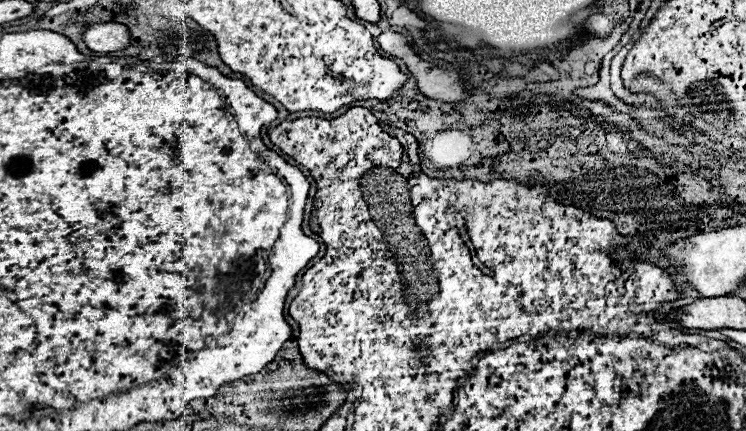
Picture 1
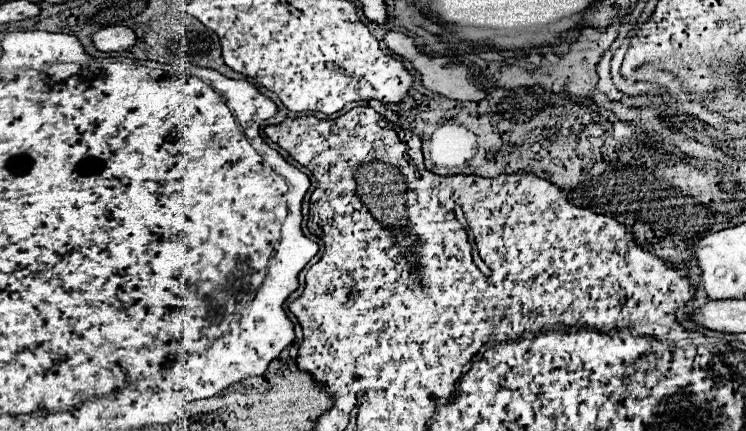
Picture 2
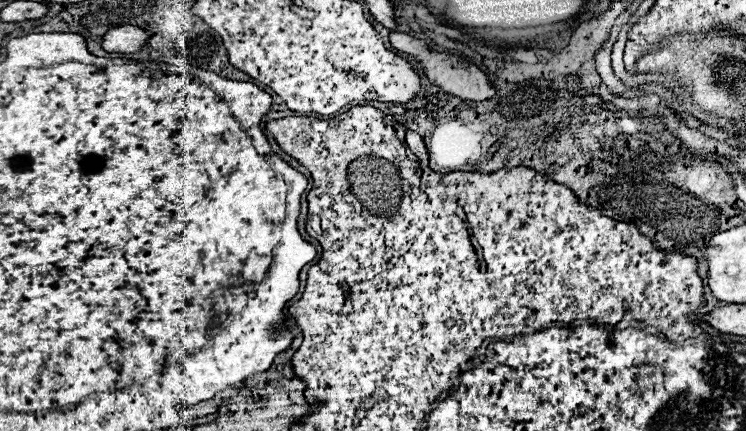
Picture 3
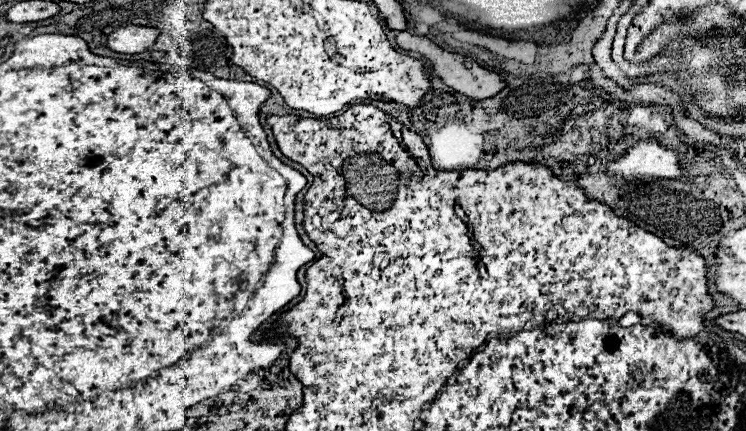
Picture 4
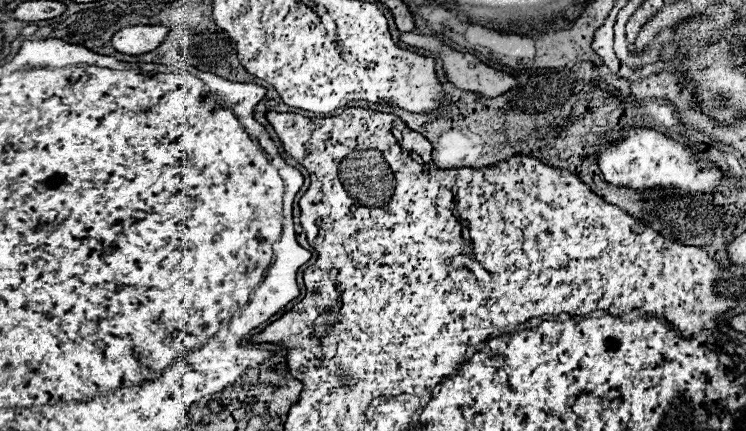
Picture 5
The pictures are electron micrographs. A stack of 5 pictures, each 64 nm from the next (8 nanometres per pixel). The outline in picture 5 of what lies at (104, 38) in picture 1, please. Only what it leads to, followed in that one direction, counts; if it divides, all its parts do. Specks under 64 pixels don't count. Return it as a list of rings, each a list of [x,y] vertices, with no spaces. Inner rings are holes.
[[[128,26],[112,36],[112,46],[122,54],[146,54],[162,44],[168,28],[164,26]]]

